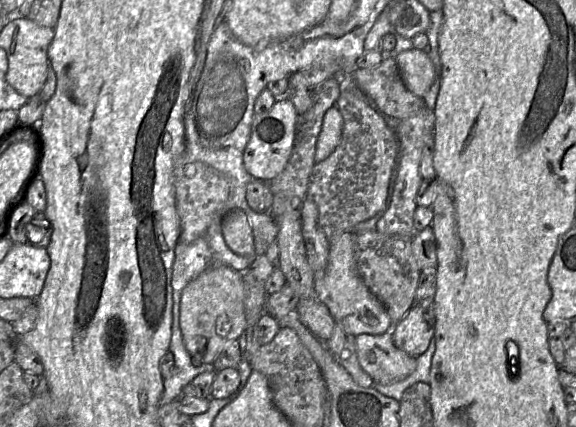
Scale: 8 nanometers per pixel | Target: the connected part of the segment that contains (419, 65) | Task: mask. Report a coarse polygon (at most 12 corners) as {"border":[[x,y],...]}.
{"border":[[412,48],[395,58],[406,87],[424,98],[435,80],[427,53]]}

